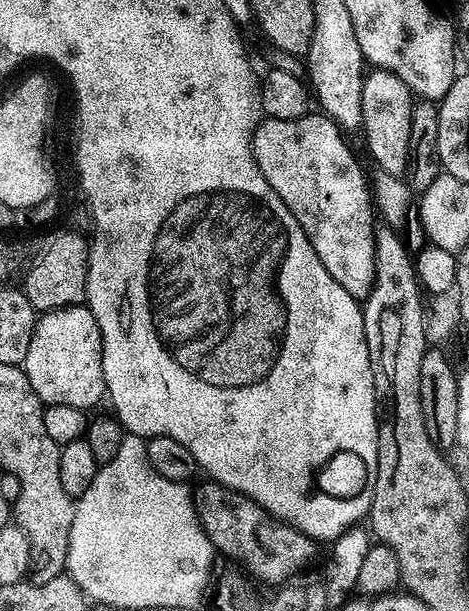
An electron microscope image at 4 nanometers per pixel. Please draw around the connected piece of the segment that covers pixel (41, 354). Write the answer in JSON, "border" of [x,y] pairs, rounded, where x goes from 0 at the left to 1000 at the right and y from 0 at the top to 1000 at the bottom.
{"border":[[[183,501],[115,504],[109,511],[90,512],[66,548],[62,579],[53,579],[45,601],[58,610],[70,638],[94,663],[128,661],[194,671],[211,653],[222,653],[220,555],[215,540],[207,534],[207,520],[198,520],[192,504]]]}

